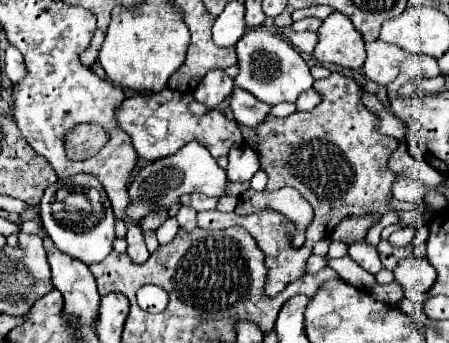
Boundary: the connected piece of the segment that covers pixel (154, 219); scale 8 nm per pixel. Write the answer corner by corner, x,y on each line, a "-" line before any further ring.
160,210
160,212
150,212
144,222
140,222
140,228
146,232
146,230
156,230
164,220
168,218
168,210

